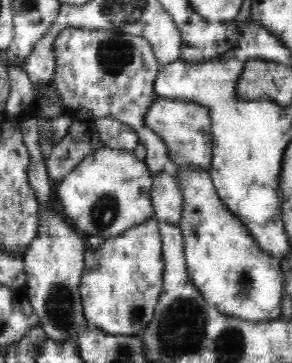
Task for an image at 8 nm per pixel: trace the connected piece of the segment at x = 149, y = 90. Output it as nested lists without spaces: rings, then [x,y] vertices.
[[[68,27],[54,39],[56,58],[55,91],[67,114],[91,122],[100,117],[113,117],[129,125],[139,135],[139,143],[147,149],[144,163],[153,180],[158,173],[172,168],[165,141],[144,124],[144,117],[156,101],[155,81],[161,65],[148,41],[142,36],[114,30],[75,29]]]

